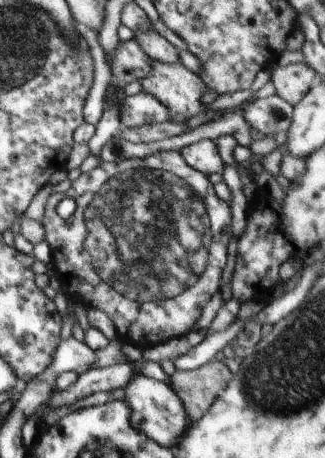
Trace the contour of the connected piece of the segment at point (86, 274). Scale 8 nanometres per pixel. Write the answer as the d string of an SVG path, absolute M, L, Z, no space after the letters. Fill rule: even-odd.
M165 151L144 159L121 159L115 163L101 161L100 165L96 166L94 170L81 174L78 180L72 182L72 186L68 188L67 192L50 195L41 222L45 229L45 241L50 245L52 252L52 260L48 263L48 267L50 274L56 280L57 286L63 289L63 292L74 304L82 304L91 309L102 310L112 320L116 331L118 331L118 304L126 304L126 312L120 310L120 314L126 314L128 320L132 320L132 328L134 328L134 316L140 316L142 312L146 312L146 322L140 324L142 328L136 334L138 340L134 340L136 342L135 346L142 348L142 350L189 334L200 318L202 308L210 297L220 292L222 274L227 261L227 244L232 236L231 223L230 204L218 199L208 177L188 166L178 151ZM66 197L74 199L77 208L68 220L63 220L56 213L56 206ZM154 300L166 300L166 302L156 304L156 302L153 302ZM138 302L144 302L144 306L138 308Z

